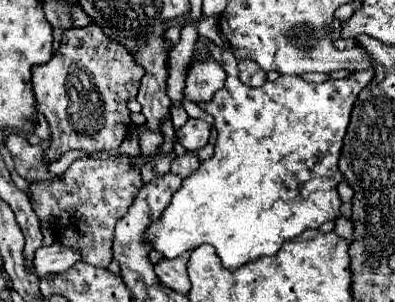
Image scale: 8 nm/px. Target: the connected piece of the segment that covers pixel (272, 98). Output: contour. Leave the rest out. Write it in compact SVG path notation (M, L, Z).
M222 50L222 66L226 66L226 82L208 102L198 106L214 116L218 132L214 156L202 160L200 168L190 174L182 188L172 196L172 202L162 212L162 218L148 226L144 240L164 258L178 258L200 244L210 244L216 250L226 270L236 270L260 256L272 256L284 240L300 236L304 230L320 228L328 220L340 216L342 200L336 186L342 180L338 158L342 138L350 122L350 110L360 90L372 80L374 70L360 70L340 80L308 84L300 76L280 76L276 82L266 82L260 88L250 88L238 78L238 60L232 50Z

